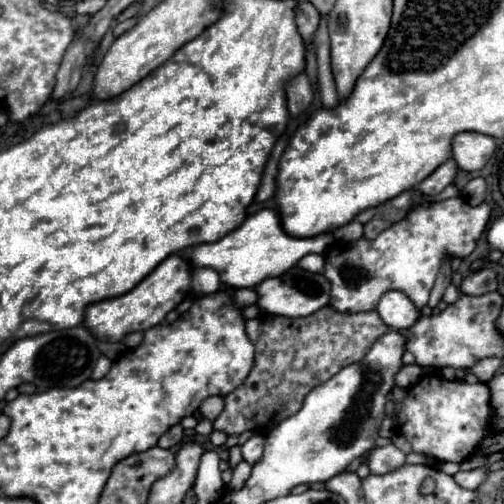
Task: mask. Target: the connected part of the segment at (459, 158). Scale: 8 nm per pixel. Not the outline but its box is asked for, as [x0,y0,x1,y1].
[453,133,495,171]

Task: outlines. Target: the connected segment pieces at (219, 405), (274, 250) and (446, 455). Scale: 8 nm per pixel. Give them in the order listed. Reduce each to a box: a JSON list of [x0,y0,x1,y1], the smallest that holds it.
[[199,397,223,421],[189,209,335,289],[397,375,493,463]]

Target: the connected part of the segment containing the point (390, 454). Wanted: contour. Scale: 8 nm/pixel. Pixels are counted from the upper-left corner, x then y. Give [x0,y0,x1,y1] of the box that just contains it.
[367,443,405,475]

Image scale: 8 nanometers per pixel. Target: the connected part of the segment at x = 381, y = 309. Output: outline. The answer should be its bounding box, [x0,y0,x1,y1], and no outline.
[377,291,419,329]

